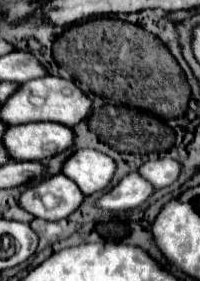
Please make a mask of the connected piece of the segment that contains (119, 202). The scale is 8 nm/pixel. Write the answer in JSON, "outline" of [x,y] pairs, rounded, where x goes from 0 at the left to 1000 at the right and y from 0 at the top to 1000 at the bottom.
{"outline":[[[650,612],[560,683],[490,712],[490,733],[520,747],[660,747],[720,726],[770,690],[770,676],[780,669],[750,662],[750,648],[700,612]]]}

